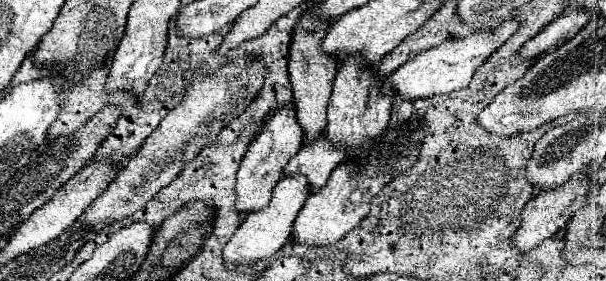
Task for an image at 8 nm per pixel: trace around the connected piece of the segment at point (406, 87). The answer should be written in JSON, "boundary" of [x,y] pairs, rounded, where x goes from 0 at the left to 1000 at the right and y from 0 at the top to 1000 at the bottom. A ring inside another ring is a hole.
{"boundary":[[[848,57],[845,71],[828,78],[818,107],[795,107],[795,114],[779,114],[769,135],[743,135],[729,149],[726,164],[716,164],[703,185],[693,185],[686,206],[673,214],[667,235],[660,235],[650,263],[644,263],[634,292],[634,320],[650,320],[660,335],[667,356],[690,356],[690,349],[710,349],[719,335],[739,335],[746,320],[759,320],[776,299],[776,278],[782,270],[782,249],[809,206],[822,164],[828,164],[858,93],[858,64]]]}

